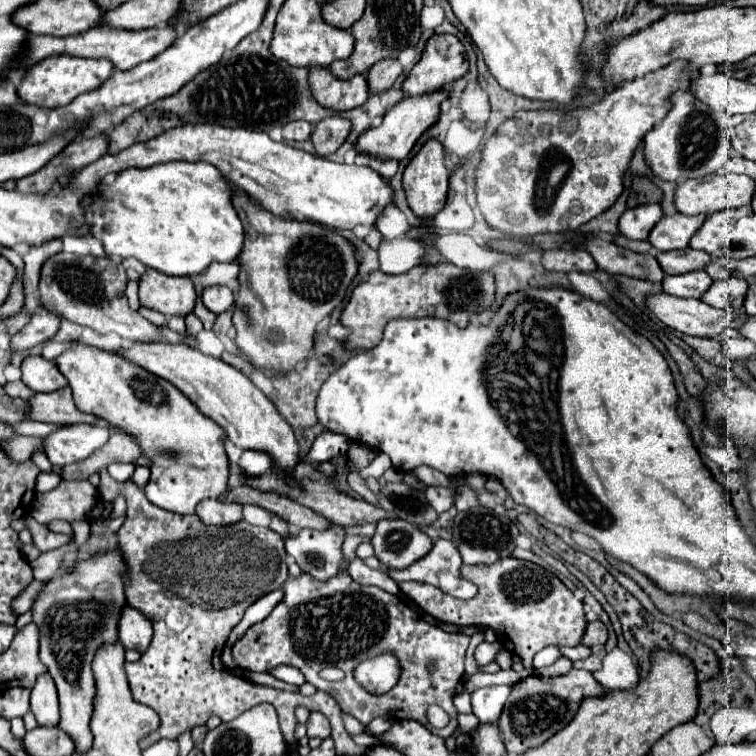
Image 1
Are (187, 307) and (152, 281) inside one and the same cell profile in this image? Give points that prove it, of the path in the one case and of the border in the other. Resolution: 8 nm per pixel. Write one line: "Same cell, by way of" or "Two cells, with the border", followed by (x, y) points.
Same cell, by way of (181, 309)

